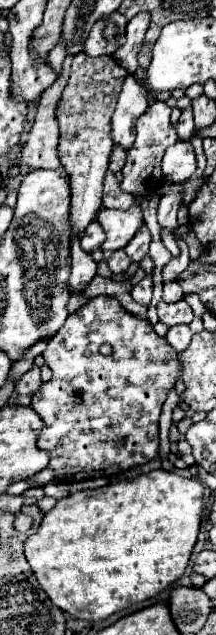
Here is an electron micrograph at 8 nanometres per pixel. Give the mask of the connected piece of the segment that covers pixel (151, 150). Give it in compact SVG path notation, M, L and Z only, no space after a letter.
M152 101L148 105L148 109L140 115L140 119L136 121L136 141L134 147L128 151L128 159L126 165L122 169L122 191L130 193L132 197L146 197L150 193L154 193L160 185L162 185L162 155L166 151L166 147L170 147L172 143L178 141L176 129L170 123L170 107L164 101Z

